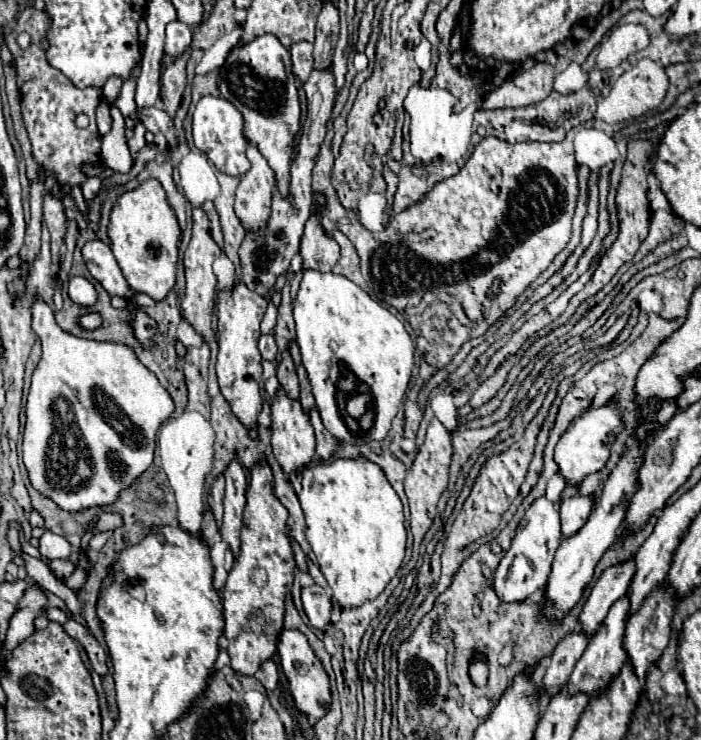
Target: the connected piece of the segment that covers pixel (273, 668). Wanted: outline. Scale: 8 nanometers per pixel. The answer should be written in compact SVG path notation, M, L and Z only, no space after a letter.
M265 661L261 665L261 669L255 673L255 677L265 685L267 691L273 691L277 687L277 681L279 681L279 671L277 671L277 665L273 661Z

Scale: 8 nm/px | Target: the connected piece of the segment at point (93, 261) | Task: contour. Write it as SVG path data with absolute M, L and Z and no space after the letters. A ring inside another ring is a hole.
M99 239L87 241L81 249L83 261L91 275L107 289L109 295L121 295L121 297L133 297L135 293L129 293L129 285L125 285L125 277L111 253L111 247Z

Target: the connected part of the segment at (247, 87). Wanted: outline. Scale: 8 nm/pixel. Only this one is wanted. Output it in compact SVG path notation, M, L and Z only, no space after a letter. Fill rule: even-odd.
M271 33L233 47L219 71L219 91L243 115L245 137L261 149L261 155L277 175L277 187L285 193L285 181L289 181L289 153L293 137L299 131L301 115L295 77L289 65L289 51Z

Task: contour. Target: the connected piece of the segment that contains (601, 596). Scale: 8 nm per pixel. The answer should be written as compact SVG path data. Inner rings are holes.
M633 559L611 565L601 573L601 577L593 585L591 595L579 615L581 625L585 625L585 633L593 635L593 629L597 629L597 625L601 625L601 621L605 619L605 613L617 601L617 597L623 597L627 593L633 573L635 573Z

